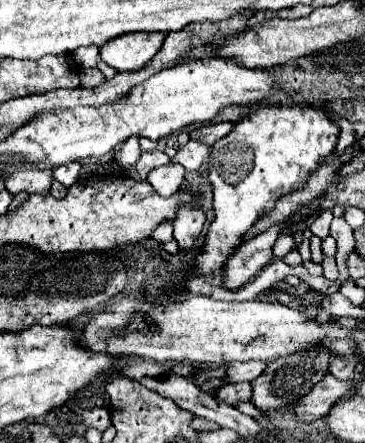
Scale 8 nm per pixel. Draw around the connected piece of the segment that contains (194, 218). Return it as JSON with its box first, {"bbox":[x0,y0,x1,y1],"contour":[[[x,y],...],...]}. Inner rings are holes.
{"bbox":[173,207,205,251],"contour":[[[179,207],[179,213],[175,217],[175,231],[173,231],[173,239],[179,245],[179,251],[189,251],[195,247],[201,231],[203,231],[203,223],[205,223],[205,213],[197,207]]]}

